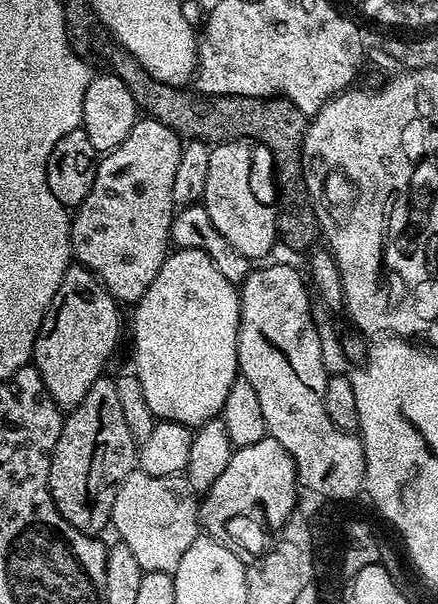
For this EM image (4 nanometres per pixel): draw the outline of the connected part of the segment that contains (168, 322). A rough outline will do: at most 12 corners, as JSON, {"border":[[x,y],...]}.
{"border":[[167,254],[134,311],[155,420],[197,429],[239,378],[240,291]]}

